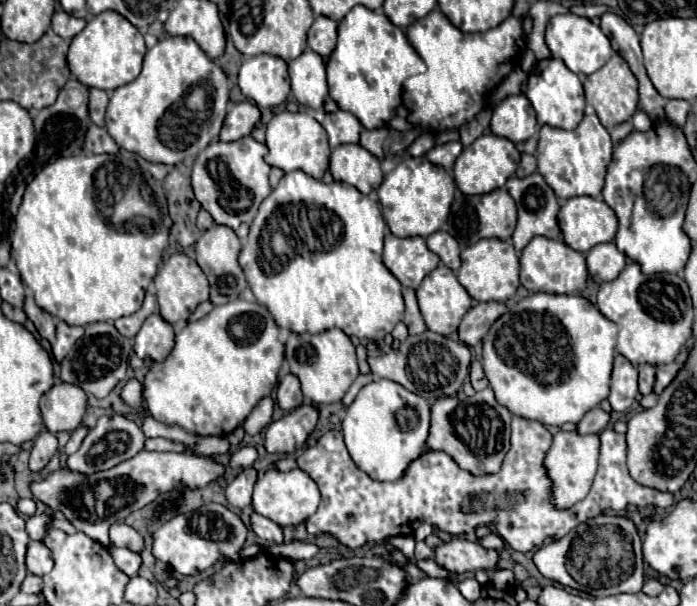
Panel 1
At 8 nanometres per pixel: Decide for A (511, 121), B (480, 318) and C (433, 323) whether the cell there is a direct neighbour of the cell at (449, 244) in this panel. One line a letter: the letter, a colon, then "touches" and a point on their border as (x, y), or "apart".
A: apart
B: apart
C: touches (447, 266)

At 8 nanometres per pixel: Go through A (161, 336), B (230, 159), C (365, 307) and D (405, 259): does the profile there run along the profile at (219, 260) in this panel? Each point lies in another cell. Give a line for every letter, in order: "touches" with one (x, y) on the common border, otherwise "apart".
A: apart
B: touches (226, 226)
C: touches (241, 268)
D: apart

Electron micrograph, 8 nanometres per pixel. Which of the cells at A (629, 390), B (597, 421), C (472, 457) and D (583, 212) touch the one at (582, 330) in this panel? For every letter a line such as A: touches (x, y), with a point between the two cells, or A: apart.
A: touches (610, 375)
B: touches (586, 413)
C: touches (498, 400)
D: apart

